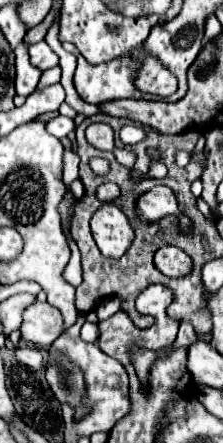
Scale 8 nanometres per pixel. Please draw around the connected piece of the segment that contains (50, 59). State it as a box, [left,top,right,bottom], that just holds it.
[29,40,59,70]

